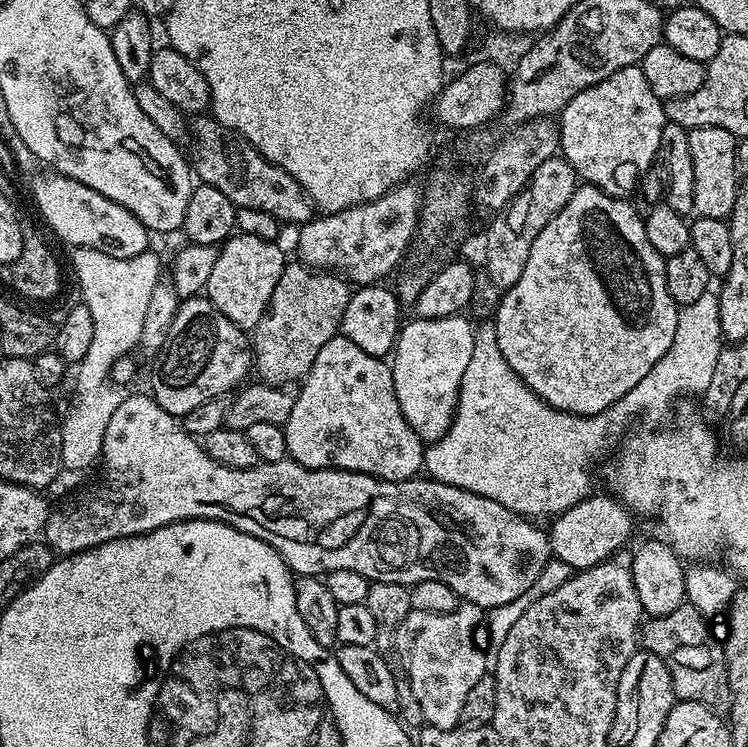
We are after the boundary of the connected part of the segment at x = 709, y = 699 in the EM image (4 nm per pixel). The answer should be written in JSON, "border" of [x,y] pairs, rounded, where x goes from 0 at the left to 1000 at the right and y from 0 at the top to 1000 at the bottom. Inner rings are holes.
{"border":[[[916,806],[894,825],[870,826],[860,837],[858,862],[865,871],[880,876],[880,881],[890,886],[905,938],[933,940],[956,959],[968,961],[979,952],[973,888],[967,861],[952,853],[947,835],[944,826],[925,807]]]}

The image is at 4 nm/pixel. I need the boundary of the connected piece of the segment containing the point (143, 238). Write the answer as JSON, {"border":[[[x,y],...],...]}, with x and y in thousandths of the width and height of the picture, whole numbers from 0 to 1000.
{"border":[[[63,234],[48,246],[48,273],[78,320],[96,327],[98,333],[136,335],[136,340],[147,340],[147,345],[179,345],[199,336],[198,305],[179,285],[168,281],[168,276],[131,260],[131,254],[120,254],[120,249],[92,236]]]}

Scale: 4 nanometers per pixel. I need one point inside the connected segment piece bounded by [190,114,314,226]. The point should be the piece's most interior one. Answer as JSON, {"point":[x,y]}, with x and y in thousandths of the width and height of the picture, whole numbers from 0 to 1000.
{"point":[299,214]}

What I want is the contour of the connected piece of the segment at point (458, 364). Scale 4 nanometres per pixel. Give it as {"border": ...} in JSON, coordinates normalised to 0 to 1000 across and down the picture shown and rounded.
{"border":[[[616,420],[574,428],[551,426],[529,451],[529,463],[521,477],[527,527],[532,527],[532,544],[543,565],[548,565],[559,586],[568,592],[591,586],[610,553],[618,501],[623,501],[636,451],[632,430],[623,424]]]}

